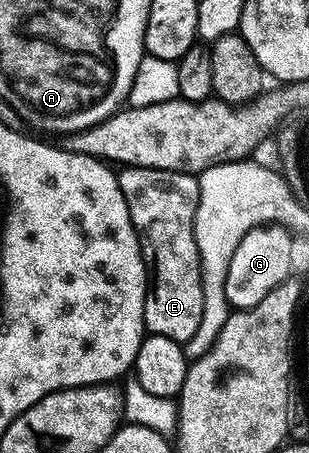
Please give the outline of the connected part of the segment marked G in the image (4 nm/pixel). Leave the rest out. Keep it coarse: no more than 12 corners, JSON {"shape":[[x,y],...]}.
{"shape":[[256,227],[227,265],[230,308],[259,305],[290,278],[293,235]]}

